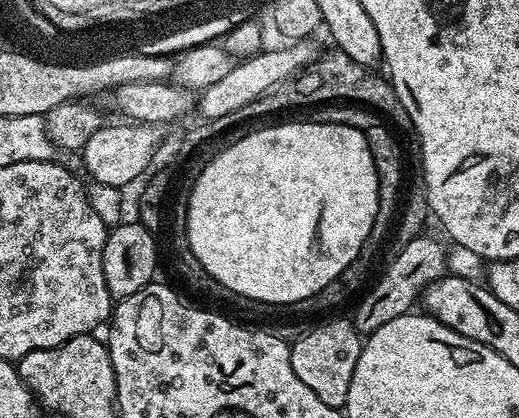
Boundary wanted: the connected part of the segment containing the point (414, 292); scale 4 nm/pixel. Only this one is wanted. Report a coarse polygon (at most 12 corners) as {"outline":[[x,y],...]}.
{"outline":[[421,234],[359,297],[357,332],[409,315],[445,275],[445,245]]}

